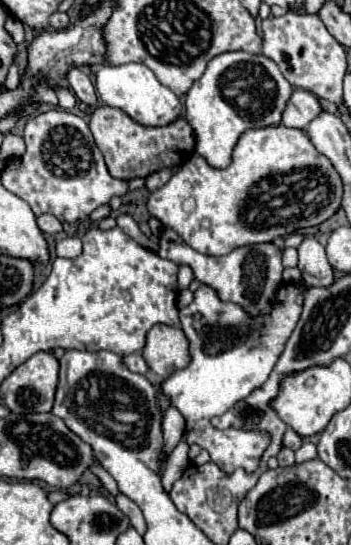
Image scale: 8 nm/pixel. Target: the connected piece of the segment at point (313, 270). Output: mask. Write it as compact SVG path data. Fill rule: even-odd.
M304 238L298 246L298 268L306 286L330 286L334 282L324 246L316 238Z

